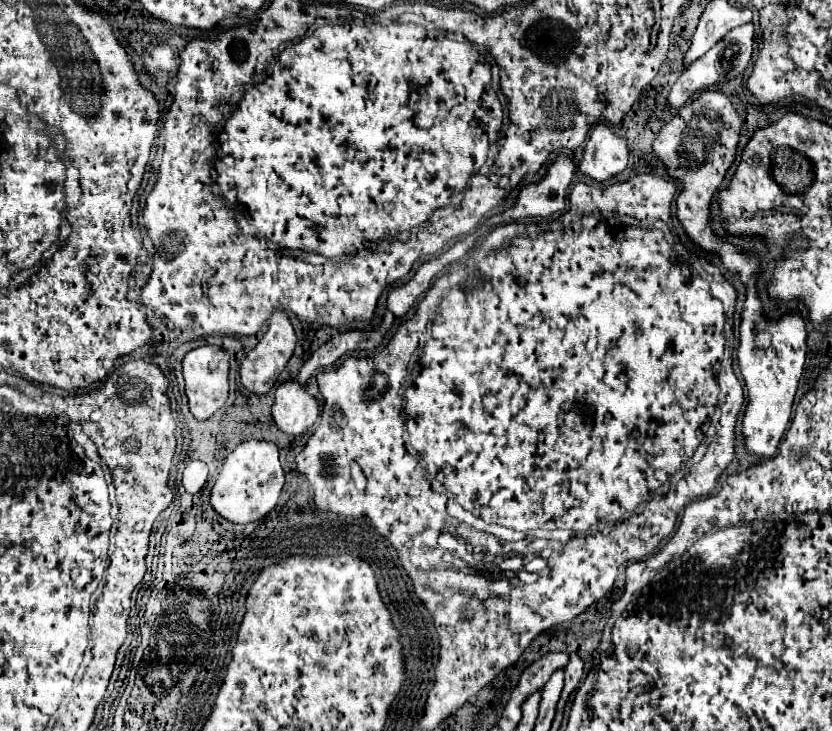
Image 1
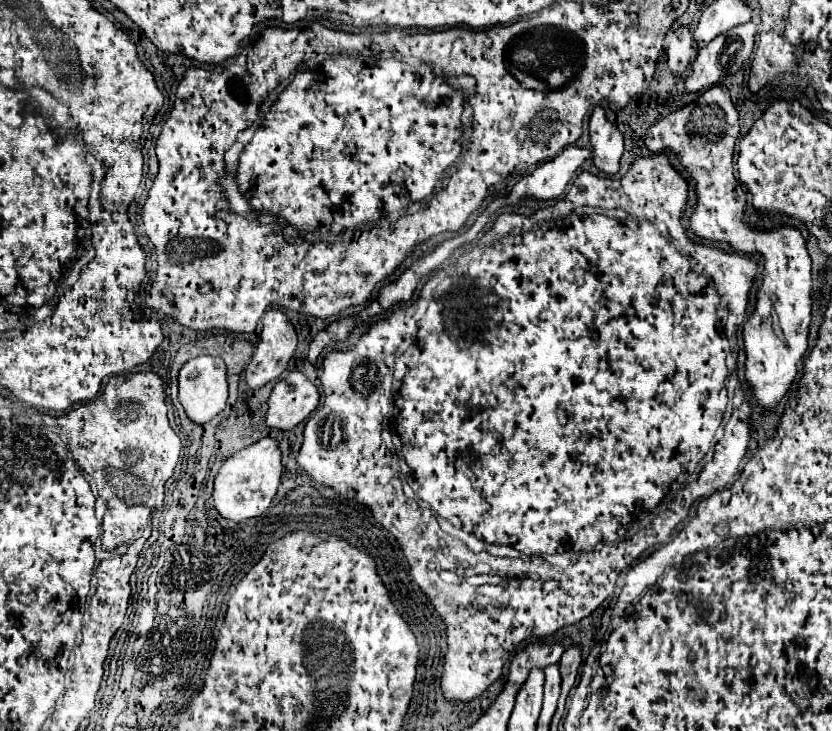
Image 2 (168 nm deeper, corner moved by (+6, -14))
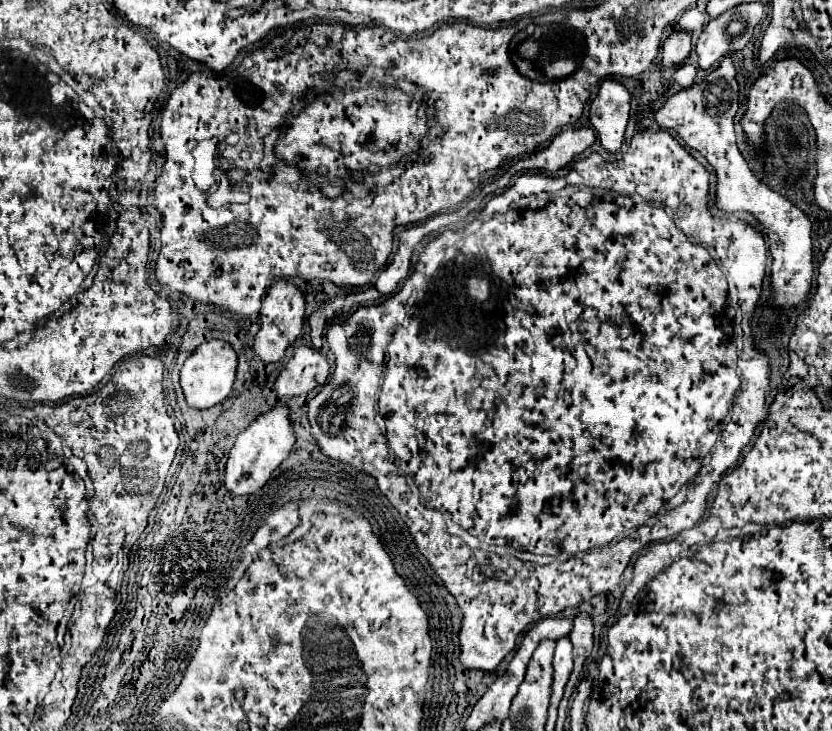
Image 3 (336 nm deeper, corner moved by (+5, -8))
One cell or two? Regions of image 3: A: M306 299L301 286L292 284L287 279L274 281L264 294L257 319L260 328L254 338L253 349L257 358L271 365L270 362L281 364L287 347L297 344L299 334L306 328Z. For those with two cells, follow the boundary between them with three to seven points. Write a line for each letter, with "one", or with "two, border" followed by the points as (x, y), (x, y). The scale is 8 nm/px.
A: one

